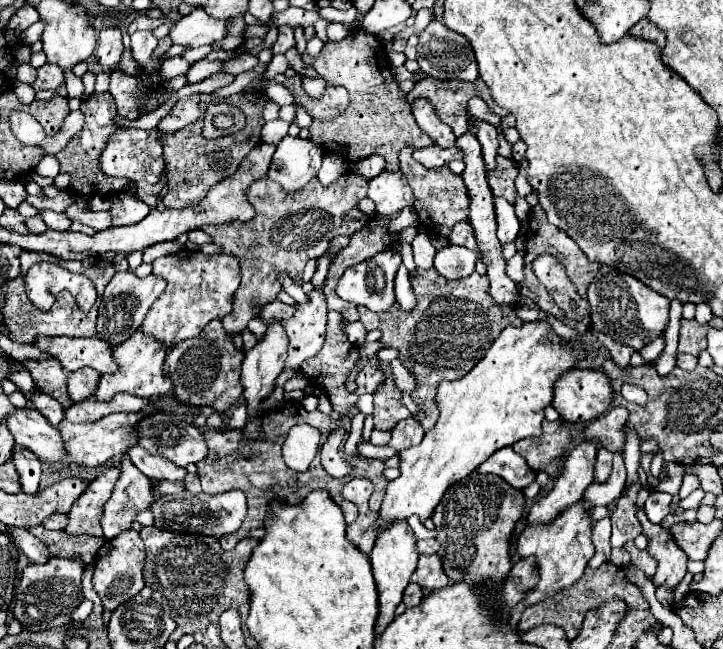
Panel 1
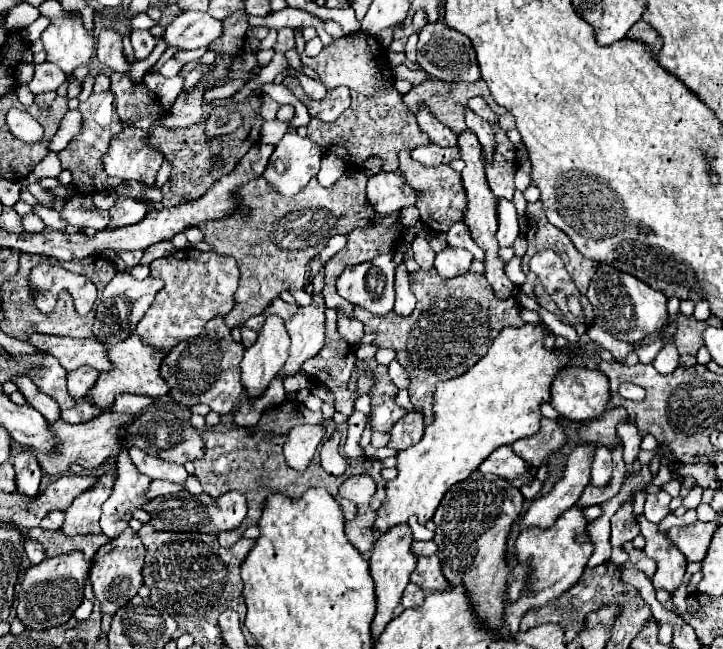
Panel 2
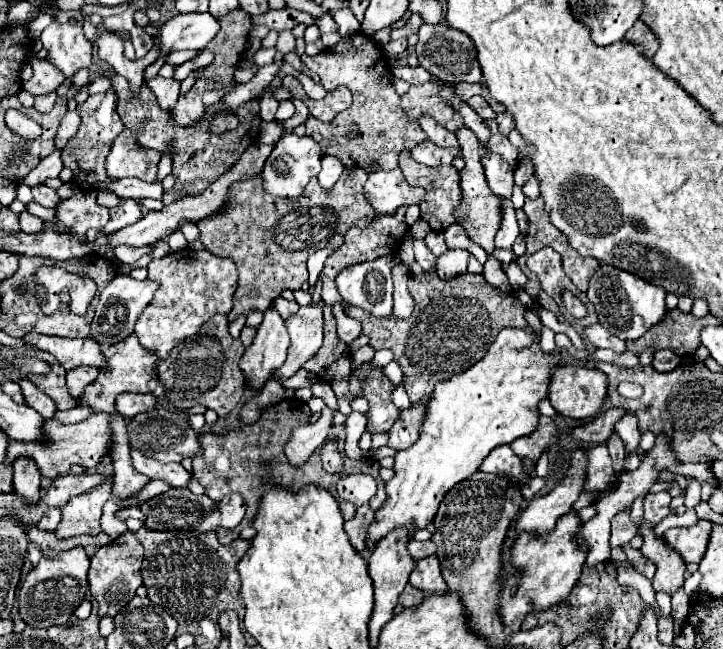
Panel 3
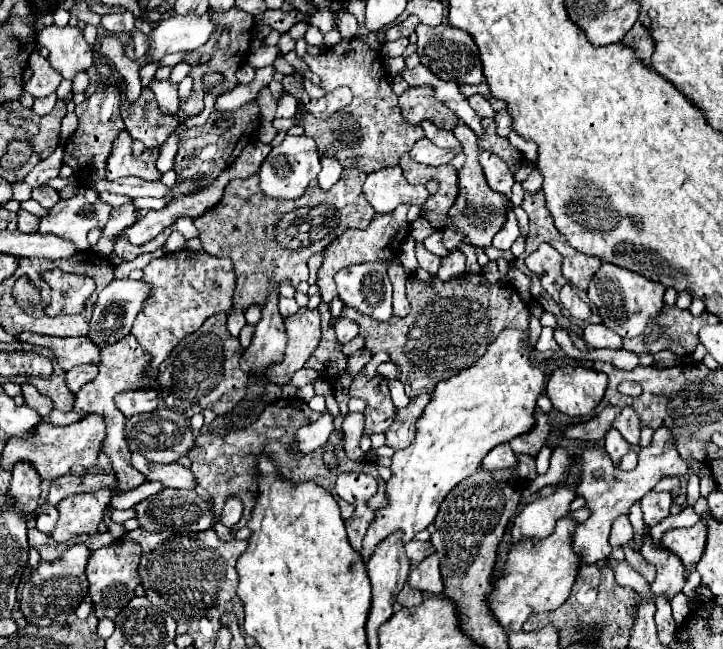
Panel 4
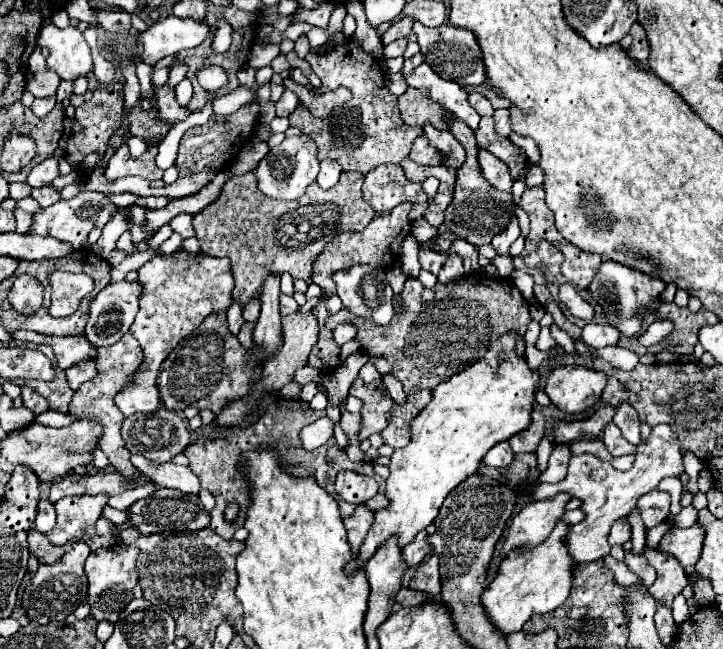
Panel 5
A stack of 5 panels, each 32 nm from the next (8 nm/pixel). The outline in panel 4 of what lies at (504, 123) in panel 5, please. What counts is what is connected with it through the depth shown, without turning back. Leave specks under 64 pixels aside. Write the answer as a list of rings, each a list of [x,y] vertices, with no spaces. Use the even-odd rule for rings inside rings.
[[[506,110],[496,112],[494,120],[496,120],[496,130],[498,130],[500,136],[508,136],[512,132],[512,118],[510,118],[510,114]]]

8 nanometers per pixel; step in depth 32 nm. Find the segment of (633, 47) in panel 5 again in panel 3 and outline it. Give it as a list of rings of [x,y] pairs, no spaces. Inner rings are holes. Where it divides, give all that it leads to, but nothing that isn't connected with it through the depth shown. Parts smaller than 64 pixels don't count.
[[[638,20],[638,22],[632,26],[632,30],[624,36],[624,40],[630,40],[630,42],[636,42],[638,46],[642,46],[646,58],[652,58],[652,56],[656,54],[656,50],[658,50],[658,40],[656,40],[656,36],[648,30],[648,26],[646,26],[642,20]]]

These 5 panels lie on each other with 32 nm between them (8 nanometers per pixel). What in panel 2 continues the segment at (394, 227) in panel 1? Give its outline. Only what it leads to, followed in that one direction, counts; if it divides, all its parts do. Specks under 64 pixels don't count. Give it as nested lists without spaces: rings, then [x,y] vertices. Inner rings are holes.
[[[409,206],[403,209],[398,222],[400,222],[400,226],[408,228],[413,226],[418,220],[420,220],[419,210],[415,206]]]

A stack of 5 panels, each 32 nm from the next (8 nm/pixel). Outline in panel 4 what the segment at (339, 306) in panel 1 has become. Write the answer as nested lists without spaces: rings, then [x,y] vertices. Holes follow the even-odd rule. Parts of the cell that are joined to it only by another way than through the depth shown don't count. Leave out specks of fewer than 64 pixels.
[[[400,204],[394,212],[376,216],[366,230],[348,230],[342,236],[334,238],[334,242],[324,250],[324,260],[322,260],[322,266],[318,268],[318,278],[316,278],[316,284],[320,286],[320,294],[322,294],[324,302],[330,302],[334,296],[338,296],[336,284],[332,280],[338,270],[348,268],[352,264],[364,264],[364,262],[376,262],[376,260],[382,260],[382,262],[396,260],[396,256],[400,254],[400,244],[404,242],[404,238],[408,236],[408,230],[410,230],[410,222],[406,220],[408,208],[410,206]]]

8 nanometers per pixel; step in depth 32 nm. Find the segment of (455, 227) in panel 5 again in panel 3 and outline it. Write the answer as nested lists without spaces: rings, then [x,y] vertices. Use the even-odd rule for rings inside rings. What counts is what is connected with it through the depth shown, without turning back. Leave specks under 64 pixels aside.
[[[464,126],[464,128],[456,130],[456,138],[460,142],[462,156],[466,160],[466,166],[460,170],[462,202],[460,202],[460,208],[456,208],[456,224],[464,226],[466,234],[472,238],[472,242],[476,242],[478,246],[482,246],[490,254],[494,250],[494,234],[498,232],[500,222],[502,222],[502,198],[496,198],[496,194],[486,184],[484,168],[480,164],[482,146],[478,144],[476,134]]]

